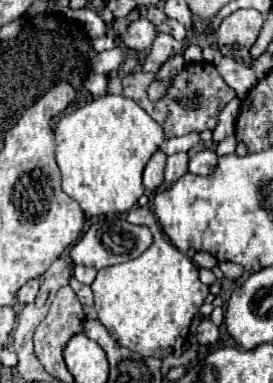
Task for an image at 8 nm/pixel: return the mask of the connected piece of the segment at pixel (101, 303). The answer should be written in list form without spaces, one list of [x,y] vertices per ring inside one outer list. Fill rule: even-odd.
[[[148,207],[130,209],[128,221],[146,225],[154,235],[154,243],[140,257],[98,271],[92,283],[98,319],[122,347],[144,357],[164,359],[188,337],[190,321],[210,289],[198,279],[198,267],[192,259],[168,241],[156,215]]]

